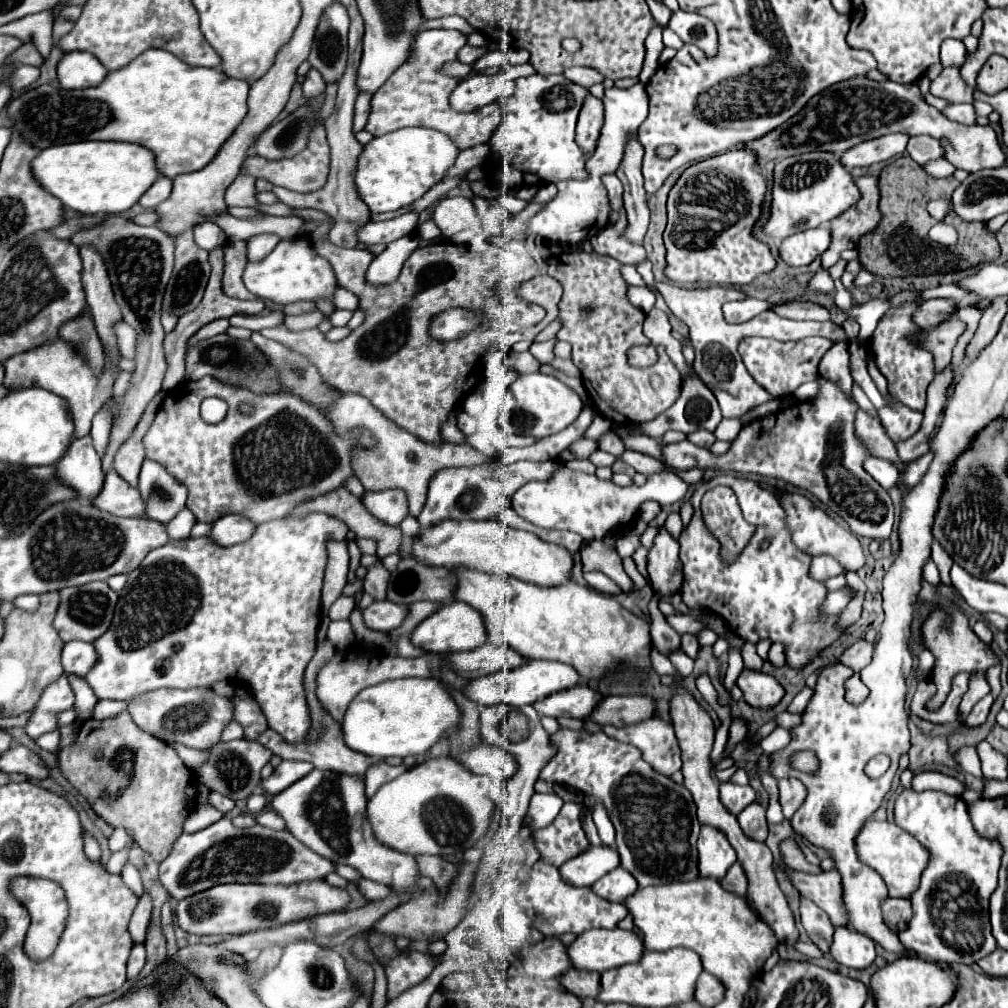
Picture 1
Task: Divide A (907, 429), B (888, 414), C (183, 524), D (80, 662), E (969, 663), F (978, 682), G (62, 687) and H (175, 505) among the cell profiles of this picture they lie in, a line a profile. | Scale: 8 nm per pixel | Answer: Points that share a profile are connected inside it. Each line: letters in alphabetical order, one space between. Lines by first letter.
A B
C
D
E
F
G
H

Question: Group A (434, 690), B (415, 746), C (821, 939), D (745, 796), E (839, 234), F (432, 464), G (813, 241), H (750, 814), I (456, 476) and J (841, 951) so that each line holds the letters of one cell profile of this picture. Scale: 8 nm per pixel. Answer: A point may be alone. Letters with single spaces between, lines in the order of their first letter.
A B
C
D
E
F
G
H
I
J

